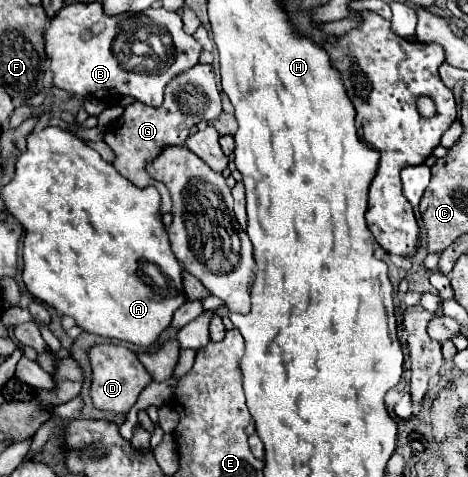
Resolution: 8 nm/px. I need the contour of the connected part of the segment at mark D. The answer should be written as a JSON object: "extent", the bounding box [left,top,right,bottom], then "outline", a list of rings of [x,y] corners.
{"extent":[88,345,152,417],"outline":[[[94,345],[88,351],[90,367],[92,367],[92,387],[90,397],[98,411],[114,413],[118,417],[126,417],[128,411],[136,405],[138,395],[152,383],[152,375],[146,371],[146,367],[138,361],[138,357],[122,347],[122,345]]]}

